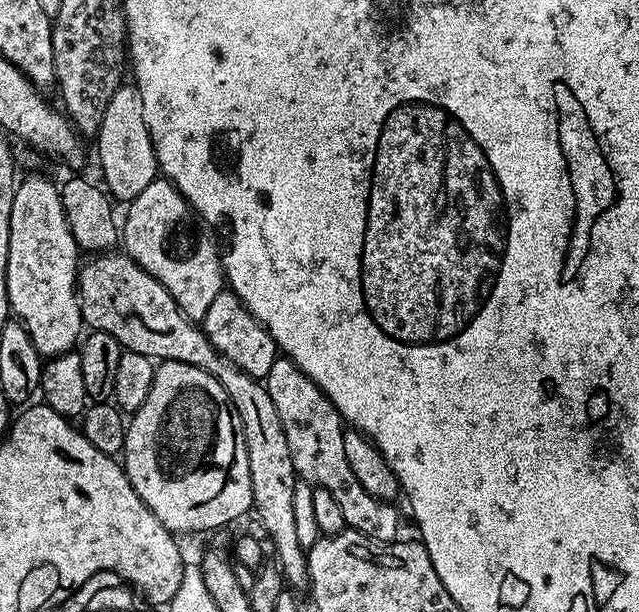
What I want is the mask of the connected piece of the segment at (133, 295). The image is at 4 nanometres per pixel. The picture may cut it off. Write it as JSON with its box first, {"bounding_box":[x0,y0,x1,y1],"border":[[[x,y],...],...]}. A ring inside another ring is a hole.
{"bounding_box":[78,252,310,587],"border":[[[102,252],[90,263],[81,267],[78,275],[78,297],[82,308],[83,323],[90,330],[103,330],[108,332],[119,344],[132,352],[140,352],[144,356],[155,360],[167,362],[176,360],[184,364],[192,364],[204,372],[208,372],[228,392],[230,402],[234,406],[234,413],[242,422],[242,435],[248,452],[248,472],[252,480],[252,496],[254,497],[253,509],[258,510],[258,518],[262,521],[264,529],[270,533],[274,541],[273,557],[282,569],[282,577],[287,583],[294,586],[305,587],[310,580],[308,564],[306,563],[307,551],[302,549],[296,538],[295,517],[293,515],[293,490],[296,483],[292,456],[288,452],[288,436],[284,436],[284,424],[280,424],[280,416],[276,412],[276,404],[272,404],[272,396],[268,396],[265,385],[259,379],[248,376],[232,360],[228,360],[208,340],[202,331],[201,325],[195,324],[182,313],[182,309],[172,300],[168,288],[160,284],[144,268],[140,268],[124,252]]]}

